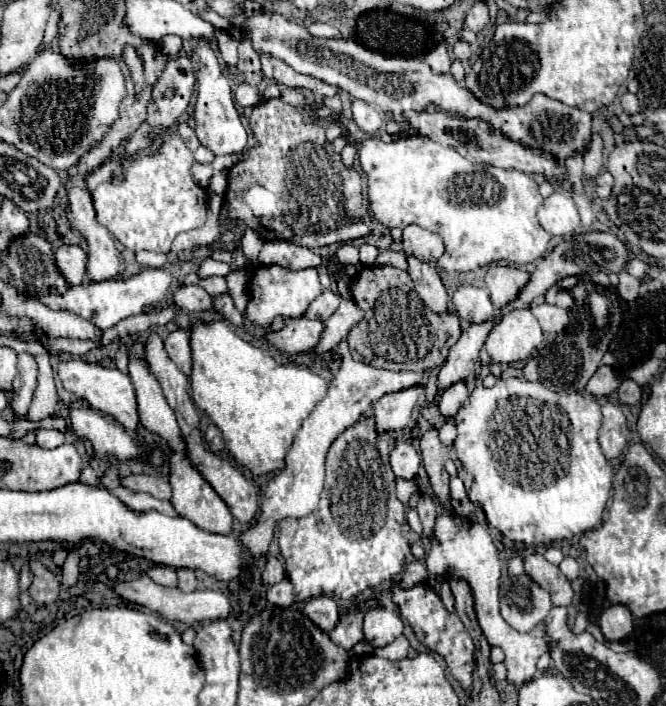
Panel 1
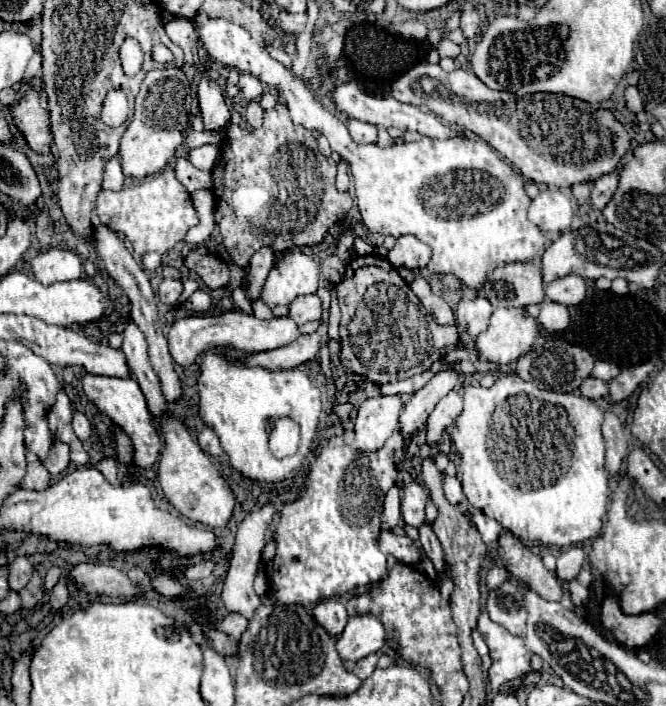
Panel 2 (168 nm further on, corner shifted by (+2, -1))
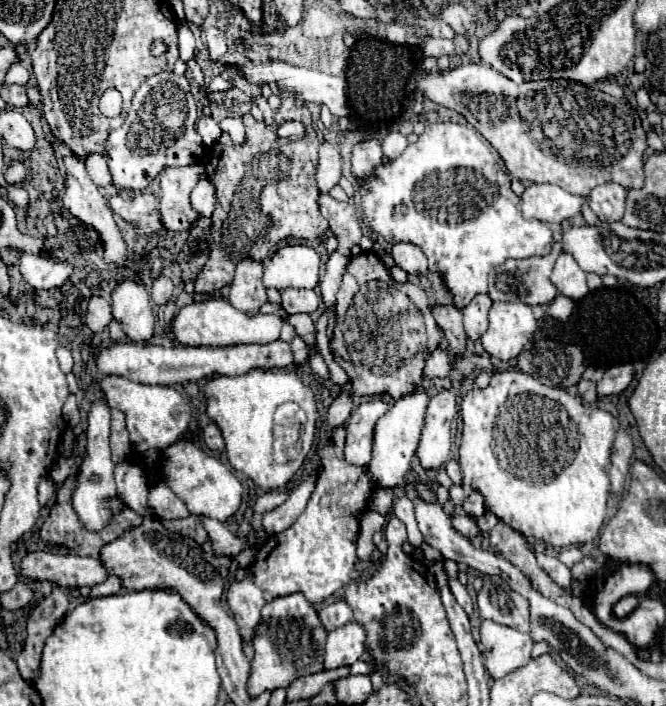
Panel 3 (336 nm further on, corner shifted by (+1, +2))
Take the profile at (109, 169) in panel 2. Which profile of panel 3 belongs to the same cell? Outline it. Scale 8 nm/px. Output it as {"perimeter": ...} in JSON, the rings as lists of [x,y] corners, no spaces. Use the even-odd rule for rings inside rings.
{"perimeter":[[[92,154],[92,156],[88,158],[88,162],[86,162],[86,170],[88,170],[90,178],[94,180],[94,184],[96,184],[98,188],[104,188],[104,186],[110,186],[110,184],[112,184],[108,164],[106,164],[106,160],[104,160],[102,156]]]}

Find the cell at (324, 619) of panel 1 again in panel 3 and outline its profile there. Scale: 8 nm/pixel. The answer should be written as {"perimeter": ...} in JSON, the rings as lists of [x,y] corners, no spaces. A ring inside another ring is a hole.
{"perimeter":[[[336,600],[334,604],[328,604],[324,606],[320,612],[318,612],[324,628],[328,632],[332,632],[334,628],[340,628],[348,622],[352,622],[352,608],[344,602],[344,600]]]}

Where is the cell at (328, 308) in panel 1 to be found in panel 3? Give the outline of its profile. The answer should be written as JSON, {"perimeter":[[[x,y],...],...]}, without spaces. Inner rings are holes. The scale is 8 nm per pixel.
{"perimeter":[[[288,288],[282,294],[282,308],[288,314],[298,314],[298,312],[316,312],[318,304],[320,304],[320,296],[314,290],[294,290]]]}

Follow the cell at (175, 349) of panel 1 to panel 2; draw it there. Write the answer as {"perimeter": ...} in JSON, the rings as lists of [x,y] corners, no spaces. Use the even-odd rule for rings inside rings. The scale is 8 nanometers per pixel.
{"perimeter":[[[243,311],[181,317],[171,325],[169,335],[167,335],[169,351],[171,351],[173,359],[183,367],[195,363],[197,355],[207,349],[233,347],[233,349],[241,349],[241,351],[249,351],[249,353],[259,353],[259,351],[271,351],[271,349],[289,345],[297,337],[299,337],[299,329],[289,317],[275,317],[275,319],[263,321],[263,319],[257,319],[255,315],[247,315]]]}

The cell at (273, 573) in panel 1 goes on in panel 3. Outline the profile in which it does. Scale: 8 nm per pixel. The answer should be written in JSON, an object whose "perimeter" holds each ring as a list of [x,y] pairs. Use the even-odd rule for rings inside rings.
{"perimeter":[[[310,474],[296,490],[292,490],[284,504],[280,504],[278,508],[264,514],[262,524],[264,524],[266,532],[268,534],[280,534],[286,528],[290,528],[296,522],[296,518],[304,512],[312,490],[314,490],[314,474]]]}

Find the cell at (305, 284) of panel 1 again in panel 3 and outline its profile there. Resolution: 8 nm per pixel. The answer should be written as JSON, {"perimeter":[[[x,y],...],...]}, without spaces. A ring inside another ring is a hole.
{"perimeter":[[[282,246],[264,268],[264,288],[316,288],[320,256],[310,246]]]}

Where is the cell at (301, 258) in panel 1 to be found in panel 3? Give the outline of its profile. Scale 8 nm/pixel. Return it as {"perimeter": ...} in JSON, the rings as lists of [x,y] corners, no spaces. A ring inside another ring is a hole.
{"perimeter":[[[244,258],[238,268],[236,276],[230,284],[230,304],[248,316],[258,314],[260,306],[268,302],[266,290],[262,286],[262,262],[254,258]]]}

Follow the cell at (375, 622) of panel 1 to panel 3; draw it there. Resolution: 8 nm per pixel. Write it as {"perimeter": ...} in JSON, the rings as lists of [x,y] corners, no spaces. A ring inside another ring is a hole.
{"perimeter":[[[348,622],[328,634],[324,666],[326,670],[338,666],[352,666],[366,650],[366,630],[358,622]]]}

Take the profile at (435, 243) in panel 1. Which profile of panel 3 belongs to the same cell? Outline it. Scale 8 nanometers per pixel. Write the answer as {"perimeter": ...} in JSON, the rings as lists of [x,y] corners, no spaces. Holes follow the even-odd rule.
{"perimeter":[[[408,242],[394,244],[390,254],[392,254],[396,266],[406,270],[408,274],[424,274],[428,270],[426,254],[416,244],[408,244]]]}

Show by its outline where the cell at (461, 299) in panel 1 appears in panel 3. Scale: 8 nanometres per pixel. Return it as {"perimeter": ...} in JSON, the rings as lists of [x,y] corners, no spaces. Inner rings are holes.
{"perimeter":[[[478,294],[464,310],[464,328],[470,340],[478,340],[486,328],[488,328],[488,312],[490,312],[492,300],[488,294]]]}

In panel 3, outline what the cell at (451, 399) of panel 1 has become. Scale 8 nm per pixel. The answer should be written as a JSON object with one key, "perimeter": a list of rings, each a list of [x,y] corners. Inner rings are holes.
{"perimeter":[[[444,388],[430,398],[426,410],[426,426],[422,430],[420,446],[416,450],[416,456],[420,458],[420,464],[424,468],[438,470],[444,466],[444,462],[448,462],[452,448],[450,424],[456,414],[458,400],[452,390]]]}

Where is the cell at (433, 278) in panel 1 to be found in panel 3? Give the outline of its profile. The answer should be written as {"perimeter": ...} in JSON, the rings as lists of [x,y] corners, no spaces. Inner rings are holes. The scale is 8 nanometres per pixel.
{"perimeter":[[[434,306],[432,316],[436,324],[444,330],[454,354],[462,354],[466,348],[466,334],[462,326],[462,312],[456,306]]]}

